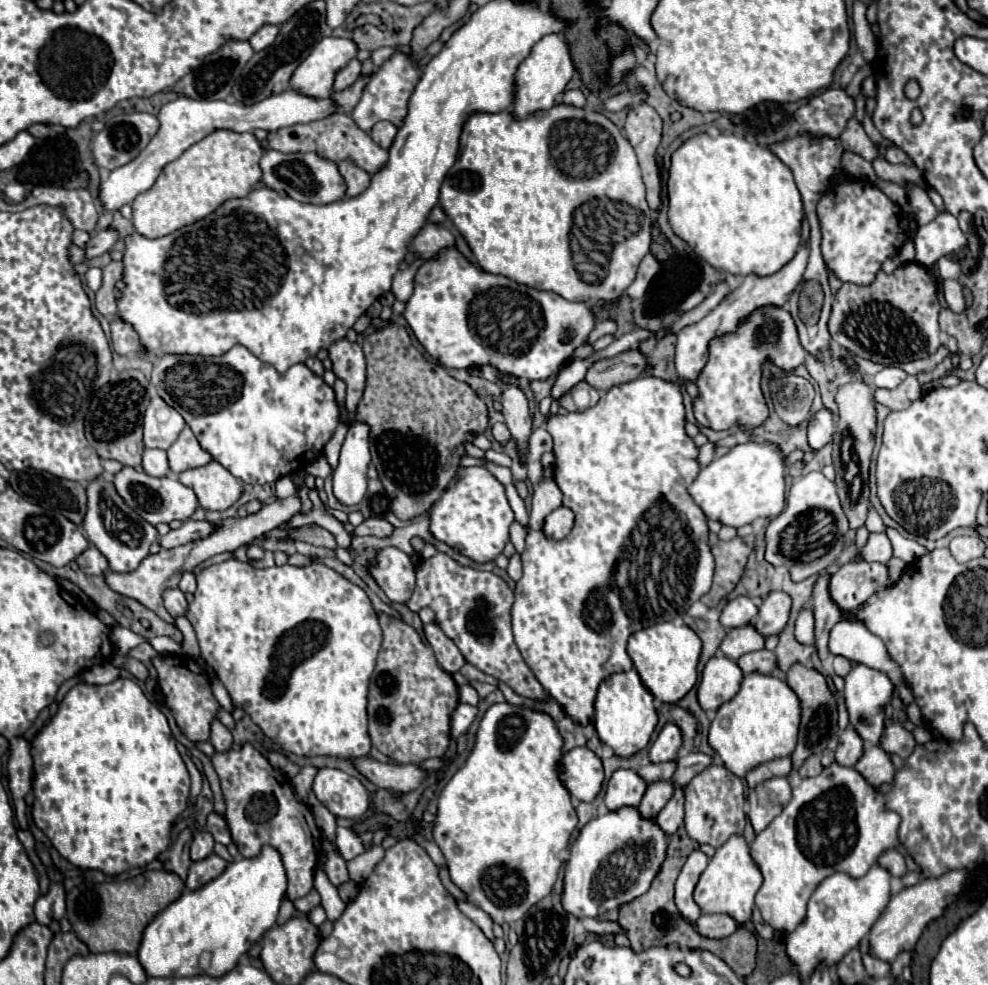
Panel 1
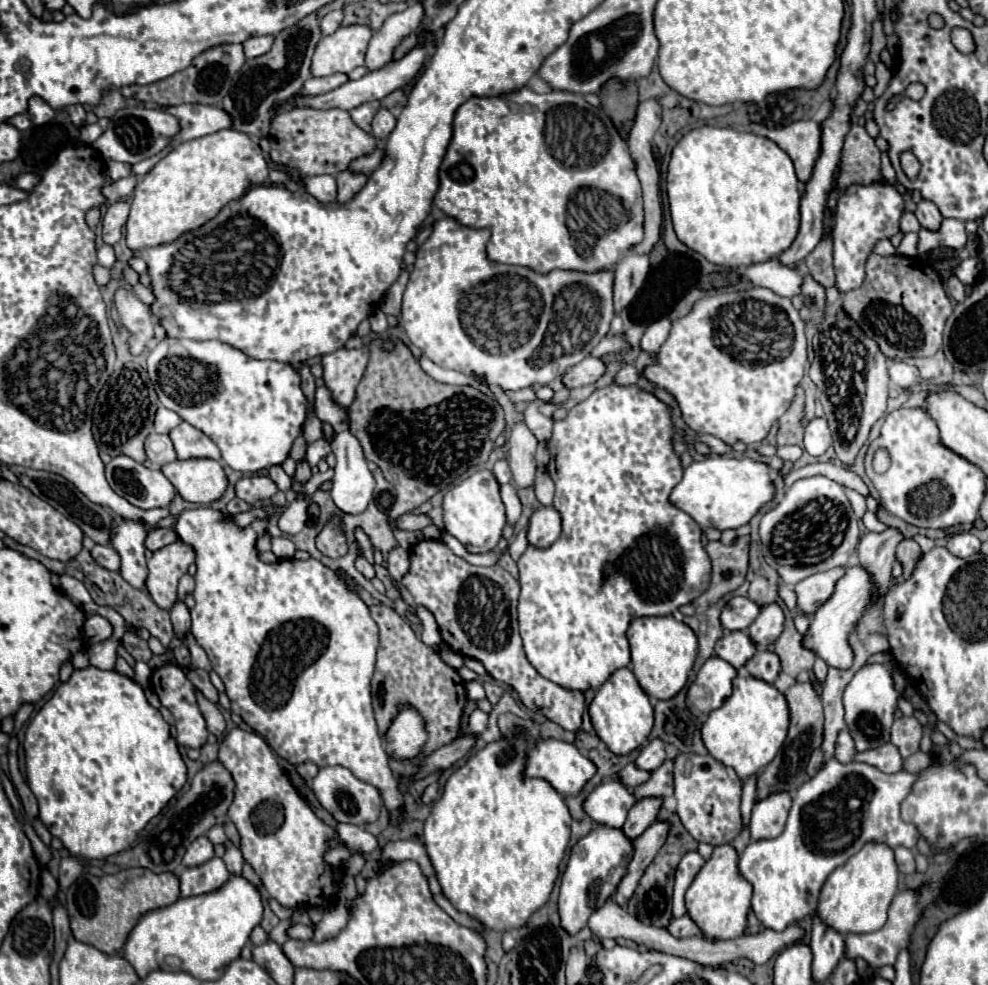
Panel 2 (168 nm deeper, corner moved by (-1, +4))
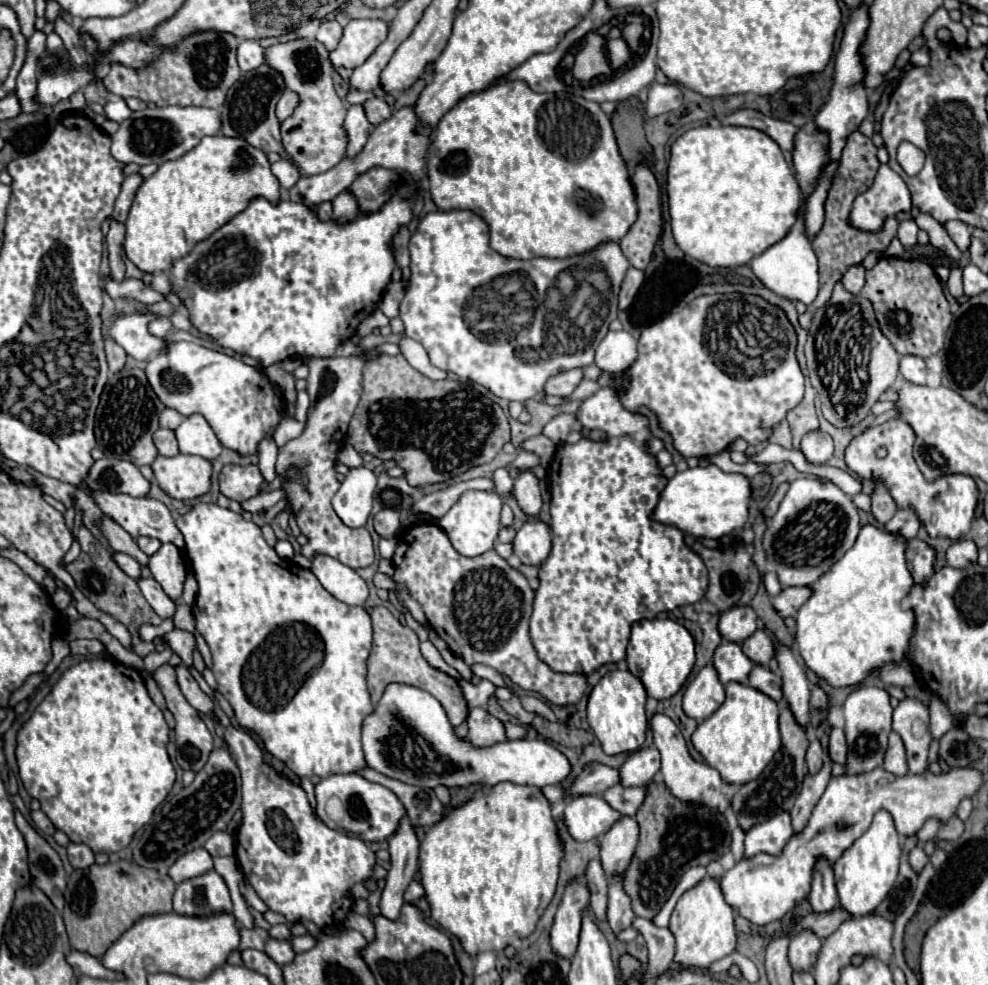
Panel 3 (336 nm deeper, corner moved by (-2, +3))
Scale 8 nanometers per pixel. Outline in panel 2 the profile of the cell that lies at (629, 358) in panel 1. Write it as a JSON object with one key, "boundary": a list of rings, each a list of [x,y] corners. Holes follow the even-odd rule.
{"boundary":[[[586,357],[582,363],[568,369],[568,373],[564,375],[564,385],[568,389],[584,387],[590,383],[596,383],[604,373],[606,373],[606,363],[602,359]]]}

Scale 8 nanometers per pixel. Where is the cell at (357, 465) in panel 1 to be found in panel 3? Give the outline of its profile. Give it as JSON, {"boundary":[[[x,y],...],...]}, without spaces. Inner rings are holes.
{"boundary":[[[353,468],[345,476],[339,492],[333,496],[333,510],[349,528],[365,526],[371,514],[373,490],[377,484],[377,476],[367,468]]]}

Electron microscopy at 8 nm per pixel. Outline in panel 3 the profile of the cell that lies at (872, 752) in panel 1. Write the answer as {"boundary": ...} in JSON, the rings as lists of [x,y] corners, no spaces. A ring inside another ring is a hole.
{"boundary":[[[891,732],[889,736],[889,748],[885,752],[885,764],[883,768],[895,776],[905,776],[907,770],[907,756],[905,756],[905,744],[897,732]]]}

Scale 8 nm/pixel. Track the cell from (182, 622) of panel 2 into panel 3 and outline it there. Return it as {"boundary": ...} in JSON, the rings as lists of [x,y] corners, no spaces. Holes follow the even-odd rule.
{"boundary":[[[171,630],[163,636],[165,642],[169,642],[171,650],[179,654],[185,666],[193,666],[193,648],[195,648],[195,638],[191,632],[185,630]]]}

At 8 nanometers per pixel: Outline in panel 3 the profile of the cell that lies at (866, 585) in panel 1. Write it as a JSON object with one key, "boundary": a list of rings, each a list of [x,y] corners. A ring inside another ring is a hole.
{"boundary":[[[807,586],[803,588],[783,588],[781,594],[777,594],[775,598],[771,598],[773,608],[783,616],[795,616],[797,610],[803,606],[803,602],[809,598],[811,590]]]}

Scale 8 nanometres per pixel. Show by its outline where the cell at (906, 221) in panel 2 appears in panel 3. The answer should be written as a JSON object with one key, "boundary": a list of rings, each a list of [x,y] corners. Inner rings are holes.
{"boundary":[[[853,132],[845,142],[841,162],[835,170],[831,190],[827,192],[827,200],[823,204],[825,206],[825,222],[823,222],[823,228],[819,230],[819,234],[813,240],[813,250],[819,258],[819,282],[821,282],[817,308],[827,304],[827,300],[831,298],[833,286],[841,280],[843,272],[847,272],[847,268],[851,268],[851,264],[861,264],[865,260],[865,256],[871,254],[871,252],[883,254],[887,250],[889,242],[895,238],[895,232],[897,232],[897,220],[895,218],[887,218],[879,232],[859,232],[859,228],[849,224],[851,204],[853,204],[855,196],[865,192],[875,180],[875,174],[877,174],[877,168],[879,168],[879,160],[877,160],[875,154],[877,154],[877,148],[861,132]]]}

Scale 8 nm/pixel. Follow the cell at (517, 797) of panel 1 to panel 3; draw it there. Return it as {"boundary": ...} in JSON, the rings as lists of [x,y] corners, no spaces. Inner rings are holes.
{"boundary":[[[509,782],[491,786],[483,796],[473,796],[465,806],[449,812],[439,824],[425,832],[419,852],[421,884],[431,908],[431,918],[459,938],[471,956],[491,950],[505,950],[511,942],[527,938],[545,908],[549,906],[559,876],[563,846],[551,816],[549,802],[535,786],[515,786]]]}

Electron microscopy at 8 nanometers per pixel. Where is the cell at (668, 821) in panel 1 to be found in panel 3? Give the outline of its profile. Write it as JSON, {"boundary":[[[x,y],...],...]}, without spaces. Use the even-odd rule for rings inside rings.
{"boundary":[[[611,876],[609,880],[609,902],[607,902],[607,924],[613,930],[613,934],[619,934],[621,930],[631,926],[633,910],[631,900],[621,888],[621,876]]]}

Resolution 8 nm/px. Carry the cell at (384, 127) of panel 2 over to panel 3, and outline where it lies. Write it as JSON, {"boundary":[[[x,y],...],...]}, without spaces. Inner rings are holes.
{"boundary":[[[369,98],[363,102],[363,108],[365,108],[367,120],[375,126],[391,116],[391,108],[387,106],[387,102],[383,98]]]}

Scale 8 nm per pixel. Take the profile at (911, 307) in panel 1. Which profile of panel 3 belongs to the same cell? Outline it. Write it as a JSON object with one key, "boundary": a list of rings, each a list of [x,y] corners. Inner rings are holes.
{"boundary":[[[893,256],[879,258],[873,270],[867,272],[867,282],[861,290],[861,296],[873,302],[881,330],[899,354],[929,358],[943,348],[953,314],[939,278],[927,262]]]}

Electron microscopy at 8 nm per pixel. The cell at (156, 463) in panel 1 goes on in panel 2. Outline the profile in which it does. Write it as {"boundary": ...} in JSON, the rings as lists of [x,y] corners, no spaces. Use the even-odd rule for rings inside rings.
{"boundary":[[[150,433],[146,439],[146,455],[150,463],[156,467],[164,467],[166,463],[172,463],[176,459],[176,451],[172,447],[172,441],[168,435],[160,433]]]}

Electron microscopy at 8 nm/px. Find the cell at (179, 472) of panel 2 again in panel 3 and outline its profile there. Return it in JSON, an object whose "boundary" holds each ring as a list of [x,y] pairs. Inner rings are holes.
{"boundary":[[[177,454],[171,458],[157,456],[151,468],[159,488],[171,498],[193,500],[209,492],[211,462],[201,456],[193,454]]]}

